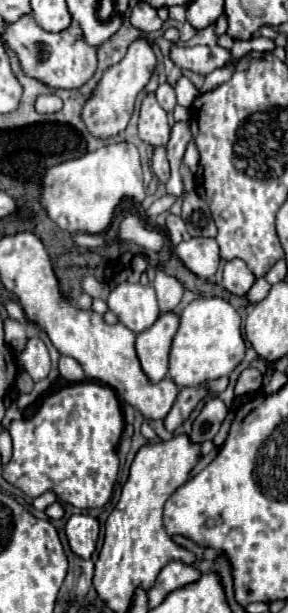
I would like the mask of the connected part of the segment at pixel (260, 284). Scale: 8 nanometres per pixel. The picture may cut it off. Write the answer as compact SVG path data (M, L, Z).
M258 278L254 282L254 286L250 288L250 292L246 294L246 298L250 300L250 304L256 304L256 302L264 300L264 296L268 296L268 292L270 292L270 284L264 278Z

